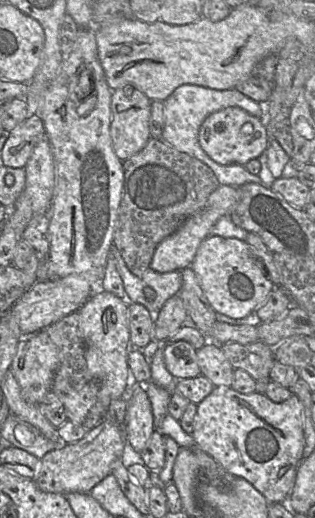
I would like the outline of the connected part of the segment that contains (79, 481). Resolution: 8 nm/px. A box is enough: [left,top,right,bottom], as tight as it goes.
[33,419,125,494]

